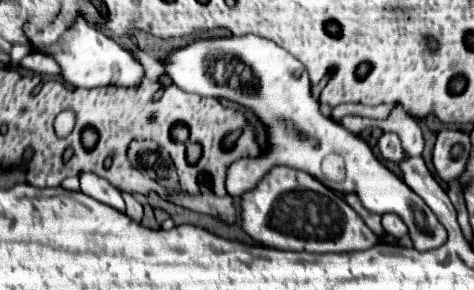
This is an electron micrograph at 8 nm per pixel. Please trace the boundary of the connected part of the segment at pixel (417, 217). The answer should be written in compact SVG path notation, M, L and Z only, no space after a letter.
M252 34L238 36L238 38L236 36L220 38L220 40L198 40L182 50L170 54L166 58L164 68L166 68L166 74L170 80L182 80L184 92L234 100L236 104L252 110L252 114L266 126L268 148L262 150L262 154L256 158L240 158L228 166L226 190L230 196L236 198L242 192L246 192L248 188L254 188L258 184L260 176L264 176L264 172L268 172L268 168L274 168L274 164L284 164L284 166L300 168L300 170L308 172L310 176L318 178L320 182L324 182L324 186L328 186L332 190L356 192L360 196L364 208L368 208L370 212L398 214L404 220L404 224L408 226L416 250L432 250L446 242L446 236L448 236L446 228L438 222L436 214L426 206L426 202L412 188L408 188L408 184L400 176L396 176L392 170L388 170L374 156L374 152L370 150L366 140L360 138L358 134L352 134L342 124L338 124L332 118L326 118L320 112L318 102L310 94L310 80L308 80L306 68L278 44L274 44L266 38L260 38L260 36L252 36Z

